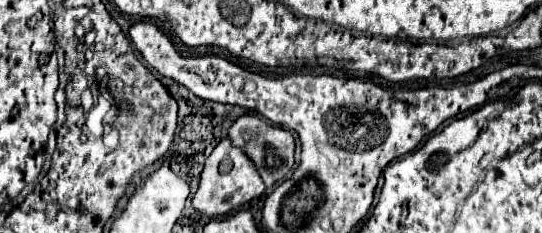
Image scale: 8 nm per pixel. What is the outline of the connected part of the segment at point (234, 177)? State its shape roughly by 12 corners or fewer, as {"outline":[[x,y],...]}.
{"outline":[[223,138],[205,162],[195,210],[225,216],[261,196],[249,156]]}

